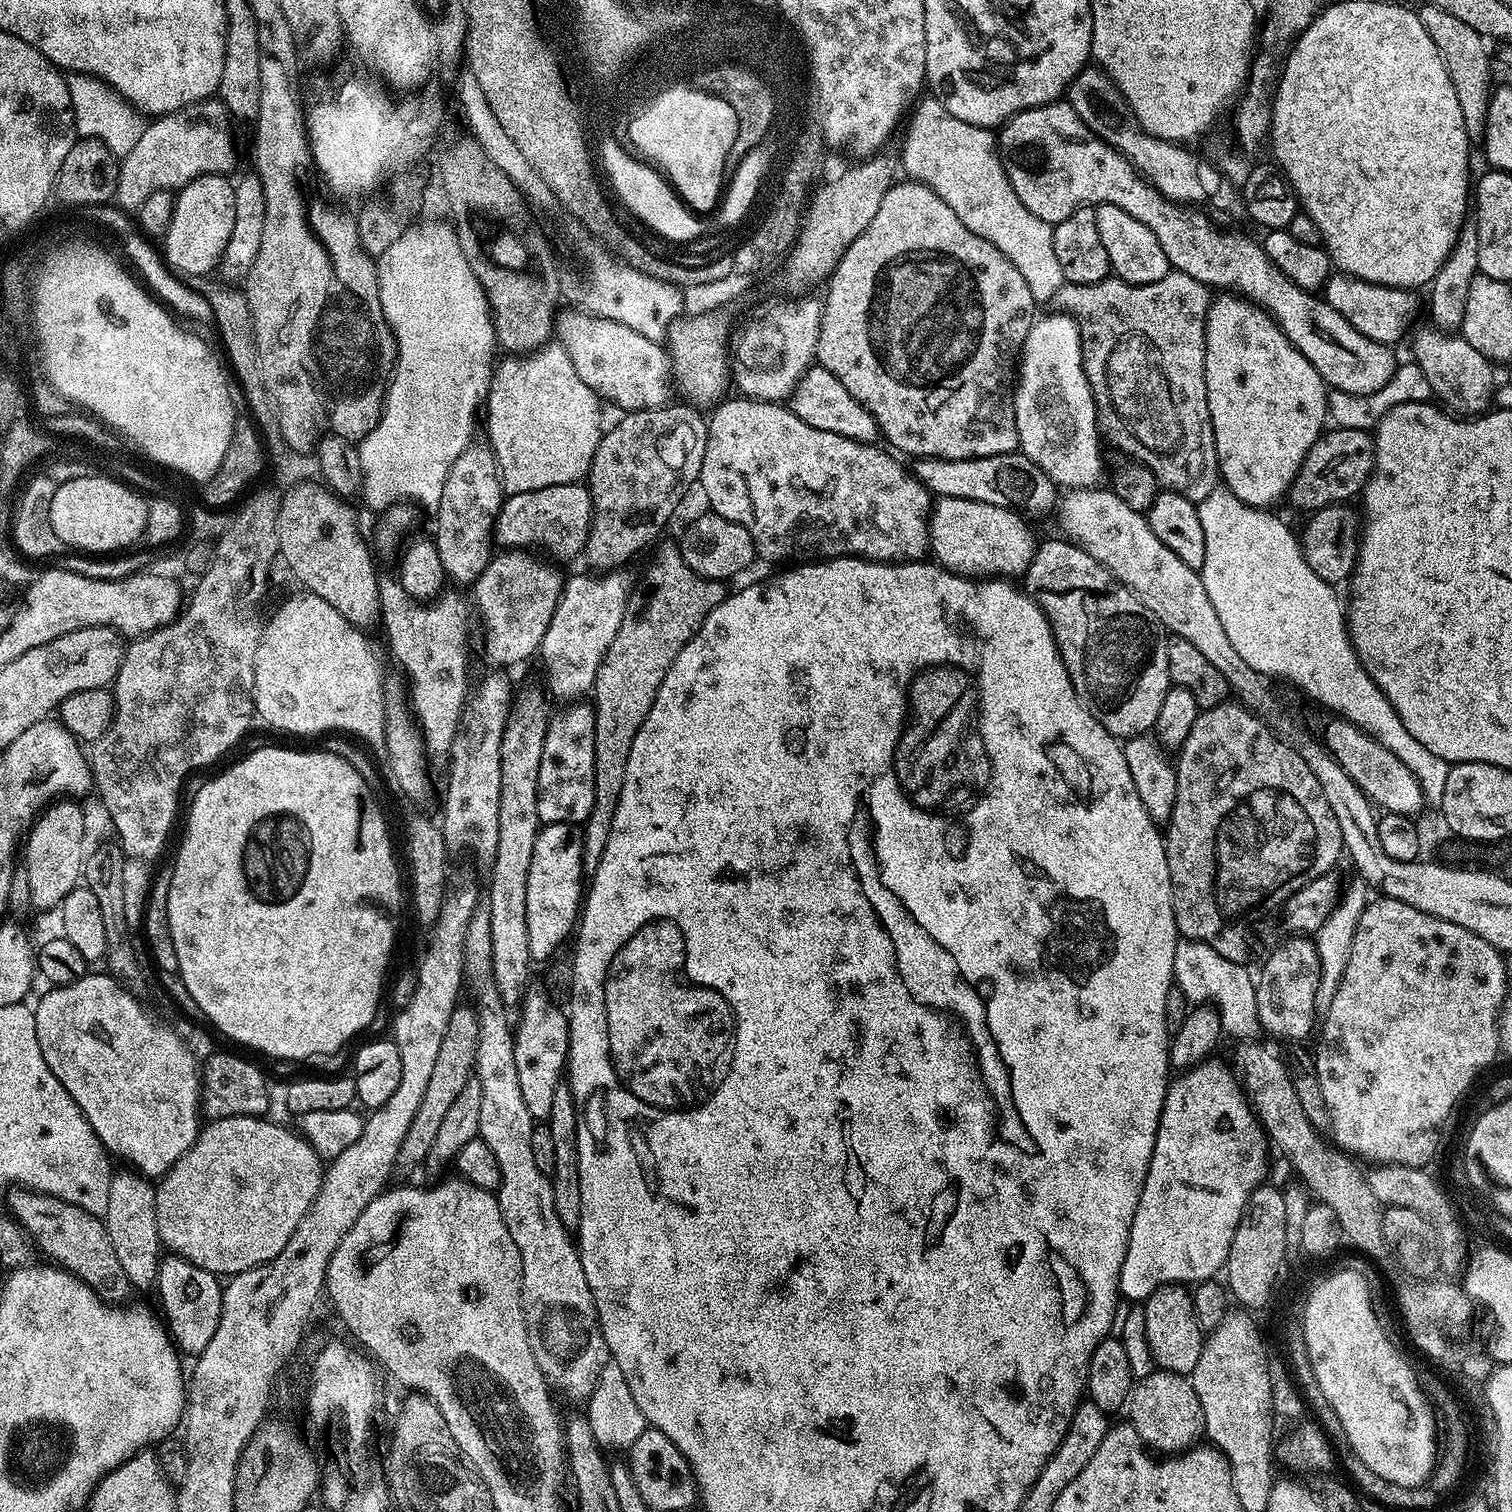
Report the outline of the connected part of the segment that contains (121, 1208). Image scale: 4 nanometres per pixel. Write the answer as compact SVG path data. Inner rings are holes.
M130 1170L124 1171L128 1172L117 1171L112 1175L109 1201L102 1221L106 1227L107 1236L109 1236L112 1248L114 1248L114 1254L116 1254L116 1258L120 1262L120 1266L122 1266L122 1270L127 1279L129 1279L133 1289L137 1291L152 1290L156 1285L159 1262L162 1258L162 1245L157 1228L155 1187L145 1177Z

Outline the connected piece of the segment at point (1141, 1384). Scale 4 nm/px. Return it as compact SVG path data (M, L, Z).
M1155 1369L1137 1381L1130 1392L1126 1413L1147 1449L1166 1456L1179 1454L1193 1447L1204 1432L1204 1415L1197 1392L1189 1377L1164 1369Z

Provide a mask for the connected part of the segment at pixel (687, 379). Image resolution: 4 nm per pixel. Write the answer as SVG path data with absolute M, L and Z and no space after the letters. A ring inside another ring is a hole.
M719 311L704 313L701 316L681 315L669 323L666 337L666 351L668 359L672 362L672 374L675 387L680 387L680 392L689 405L700 410L708 410L725 399L727 388L730 388L730 369L728 366L728 333L730 320L722 316Z

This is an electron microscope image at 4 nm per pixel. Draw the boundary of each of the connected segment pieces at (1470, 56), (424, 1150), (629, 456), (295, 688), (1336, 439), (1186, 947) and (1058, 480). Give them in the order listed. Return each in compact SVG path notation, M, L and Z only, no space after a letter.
M1421 3L1418 15L1422 26L1426 26L1426 34L1430 34L1434 46L1438 46L1438 54L1442 54L1446 74L1450 74L1450 82L1454 82L1454 94L1458 94L1458 106L1462 106L1462 122L1466 126L1469 141L1483 141L1490 95L1488 52L1484 49L1485 37L1480 36L1478 30L1466 26L1466 22L1454 18L1454 14L1446 14L1446 10L1438 10L1438 6L1426 6Z
M457 1006L450 1014L450 1022L446 1025L446 1034L442 1038L442 1047L438 1049L438 1059L434 1061L434 1071L430 1073L430 1082L426 1085L426 1094L418 1106L418 1114L414 1114L414 1122L410 1122L410 1130L406 1130L406 1138L402 1138L402 1146L398 1146L396 1158L397 1169L412 1172L425 1159L429 1159L434 1146L434 1138L442 1126L444 1115L458 1099L458 1093L466 1087L466 1082L473 1079L476 1066L476 1047L478 1046L478 1018L475 1007Z
M669 402L658 408L641 412L624 412L621 420L612 429L605 431L592 457L592 467L586 477L592 494L592 525L584 543L583 559L588 559L589 569L621 569L635 552L646 547L668 524L676 512L680 499L688 487L700 479L702 454L706 450L707 419L695 407L687 403Z
M307 590L288 596L263 625L258 654L254 658L254 698L256 716L272 728L293 732L296 736L312 736L340 730L366 740L374 749L385 749L387 697L384 692L384 668L372 645L369 633L352 624L326 598Z
M1333 427L1320 435L1314 446L1310 446L1300 473L1288 489L1287 499L1292 500L1294 507L1307 510L1351 501L1351 496L1359 497L1363 493L1375 464L1376 441L1371 431Z
M1182 938L1175 946L1172 971L1175 987L1182 990L1189 1003L1213 1004L1220 1014L1221 1031L1225 1035L1231 1034L1234 1040L1240 1042L1256 1040L1262 1032L1255 979L1246 969L1247 967L1222 957L1213 947L1198 943L1197 940Z
M1059 310L1053 313L1041 315L1033 321L1018 358L1018 373L1013 396L1019 451L1038 465L1055 485L1066 486L1065 489L1068 490L1093 488L1099 485L1102 476L1100 454L1102 438L1097 426L1096 403L1085 374L1080 326L1068 313Z

